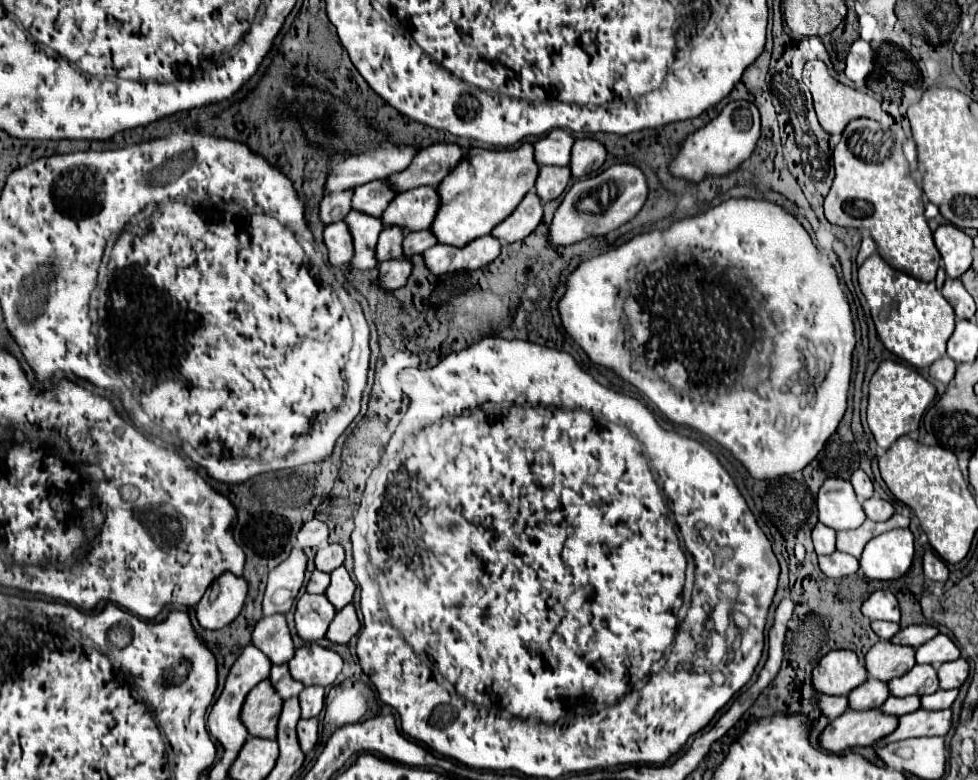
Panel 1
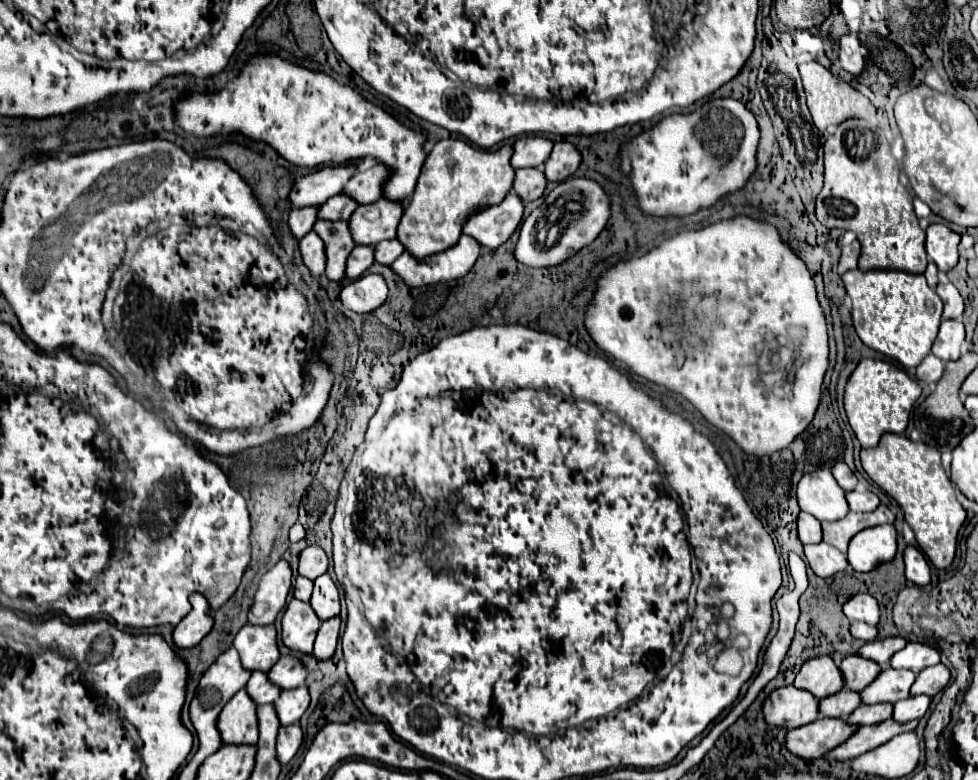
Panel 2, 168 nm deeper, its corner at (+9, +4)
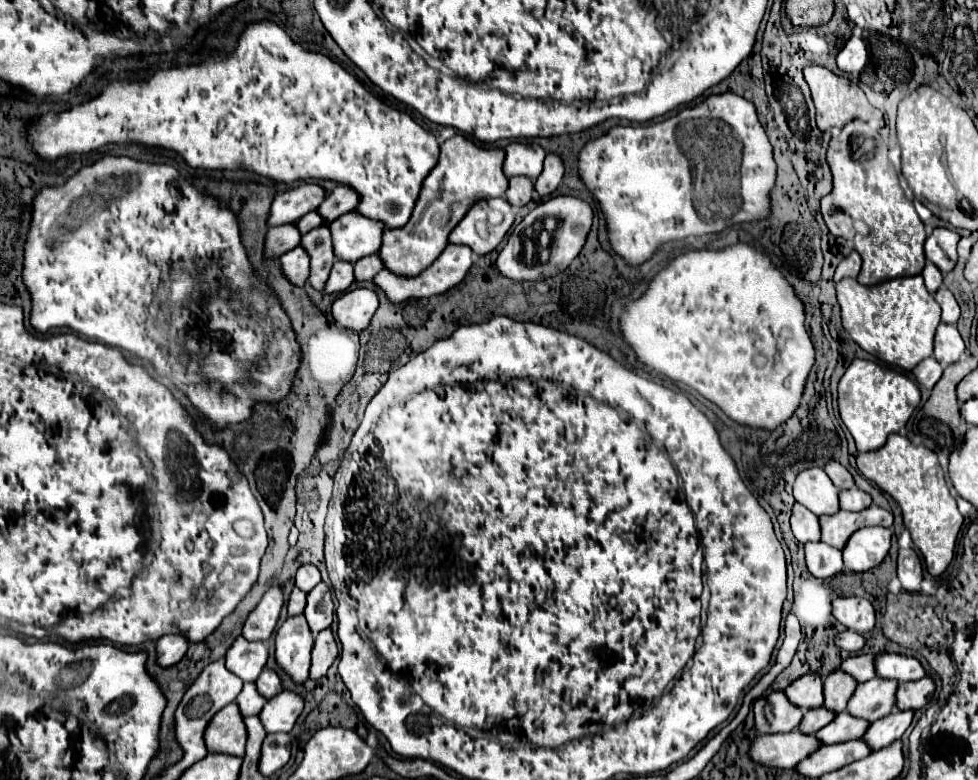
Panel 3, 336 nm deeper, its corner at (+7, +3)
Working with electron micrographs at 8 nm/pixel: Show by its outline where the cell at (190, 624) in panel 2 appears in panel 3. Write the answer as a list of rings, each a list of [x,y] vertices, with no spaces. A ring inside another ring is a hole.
[[[167,634],[157,640],[157,654],[161,666],[173,666],[177,664],[189,650],[191,642],[185,638],[185,634]]]

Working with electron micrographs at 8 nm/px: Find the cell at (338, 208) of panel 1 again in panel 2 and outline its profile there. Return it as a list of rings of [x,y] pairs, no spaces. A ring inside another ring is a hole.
[[[295,209],[289,213],[289,231],[299,241],[315,225],[315,209]]]

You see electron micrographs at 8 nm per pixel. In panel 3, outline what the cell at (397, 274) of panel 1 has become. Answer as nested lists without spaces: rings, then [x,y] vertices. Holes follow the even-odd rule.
[[[355,288],[343,292],[333,302],[333,318],[337,324],[361,332],[369,326],[373,314],[379,308],[379,296],[369,288]]]

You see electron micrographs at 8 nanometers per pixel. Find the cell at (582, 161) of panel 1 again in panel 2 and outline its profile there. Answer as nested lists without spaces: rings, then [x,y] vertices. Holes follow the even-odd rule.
[[[567,141],[555,143],[549,159],[545,161],[545,179],[551,183],[561,183],[577,171],[581,165],[581,153]]]

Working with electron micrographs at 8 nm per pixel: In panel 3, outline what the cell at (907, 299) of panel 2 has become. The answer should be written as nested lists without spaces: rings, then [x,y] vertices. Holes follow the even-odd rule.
[[[903,276],[875,286],[863,286],[855,278],[837,282],[843,328],[869,354],[903,370],[913,370],[921,360],[933,356],[933,336],[941,322],[941,306],[927,292],[923,276]]]

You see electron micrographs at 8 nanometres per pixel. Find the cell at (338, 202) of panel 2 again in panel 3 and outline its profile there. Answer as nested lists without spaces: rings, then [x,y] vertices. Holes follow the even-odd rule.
[[[309,212],[309,214],[305,214],[305,216],[297,222],[297,226],[299,226],[301,234],[307,234],[309,230],[313,230],[313,228],[317,228],[317,226],[323,226],[323,222],[321,222],[321,218],[319,218],[317,212]]]

